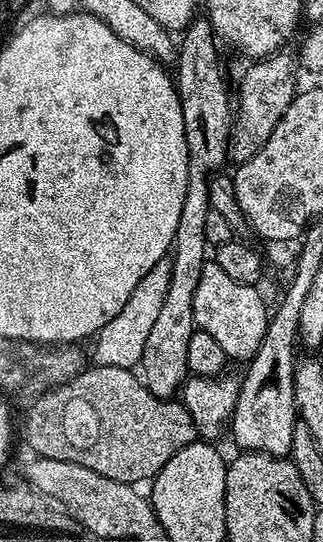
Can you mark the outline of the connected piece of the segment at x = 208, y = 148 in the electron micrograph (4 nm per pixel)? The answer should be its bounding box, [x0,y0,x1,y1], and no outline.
[138,17,234,399]

